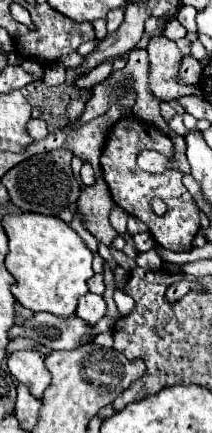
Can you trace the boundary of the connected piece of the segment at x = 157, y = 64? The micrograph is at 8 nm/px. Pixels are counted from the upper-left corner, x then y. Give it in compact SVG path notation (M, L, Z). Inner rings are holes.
M154 36L148 44L148 60L150 60L150 90L162 102L188 96L194 88L182 86L176 78L182 54L176 42L166 36Z

